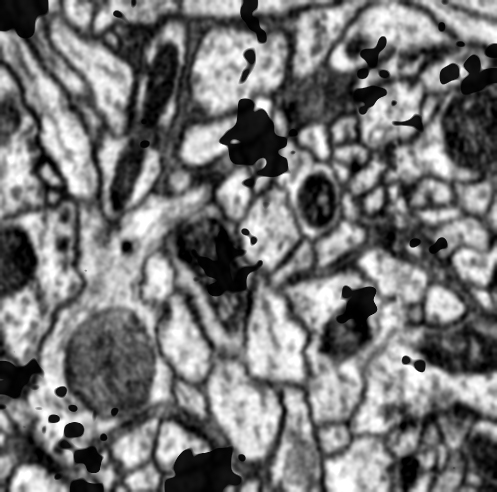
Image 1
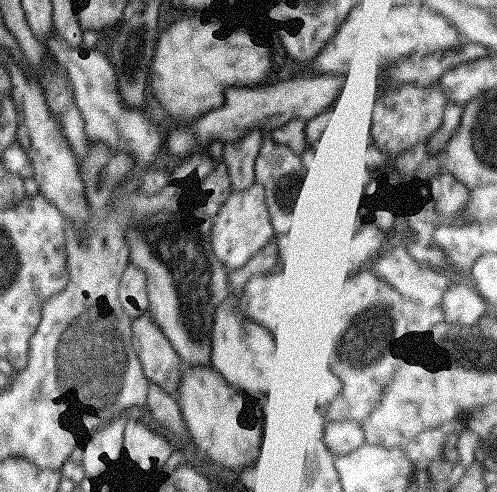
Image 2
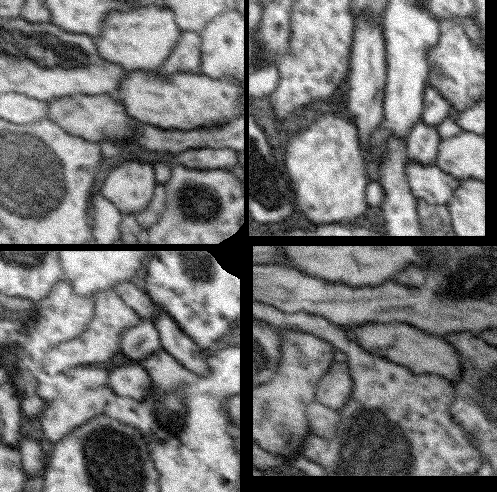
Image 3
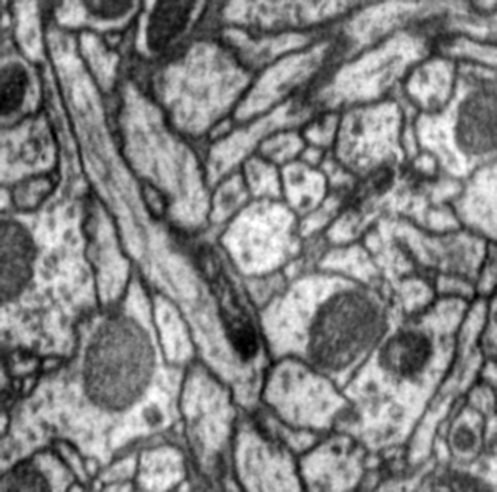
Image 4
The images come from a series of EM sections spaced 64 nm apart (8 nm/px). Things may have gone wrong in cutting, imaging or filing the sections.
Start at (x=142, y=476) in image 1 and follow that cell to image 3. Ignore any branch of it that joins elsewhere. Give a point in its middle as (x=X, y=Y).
(x=129, y=228)

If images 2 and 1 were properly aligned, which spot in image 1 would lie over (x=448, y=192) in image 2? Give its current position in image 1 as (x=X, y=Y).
(x=423, y=188)

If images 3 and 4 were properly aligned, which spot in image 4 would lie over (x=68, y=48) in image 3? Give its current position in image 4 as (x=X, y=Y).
(x=247, y=335)

